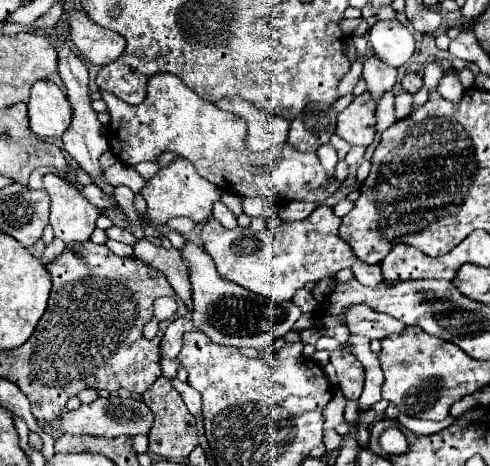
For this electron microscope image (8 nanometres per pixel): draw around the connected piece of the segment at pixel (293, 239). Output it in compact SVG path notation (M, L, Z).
M321 205L303 221L283 223L279 231L253 231L243 227L229 231L215 217L209 217L201 229L201 241L225 279L231 279L253 293L283 301L291 299L305 283L319 281L357 261L347 241L339 237L339 227L341 219L333 215L333 209Z

